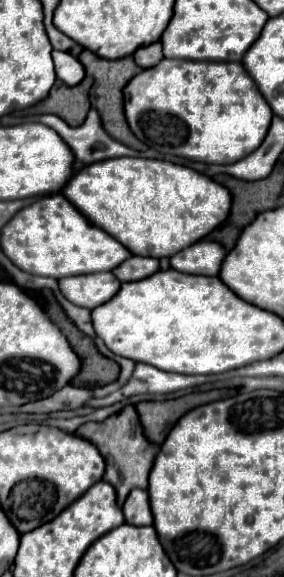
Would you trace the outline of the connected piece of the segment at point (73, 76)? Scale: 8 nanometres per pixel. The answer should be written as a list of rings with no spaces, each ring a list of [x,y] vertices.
[[[54,50],[52,58],[54,58],[54,66],[56,66],[56,76],[64,84],[76,86],[76,84],[82,82],[82,78],[84,78],[84,66],[78,62],[78,58],[74,58],[68,52],[60,52],[60,50]]]

